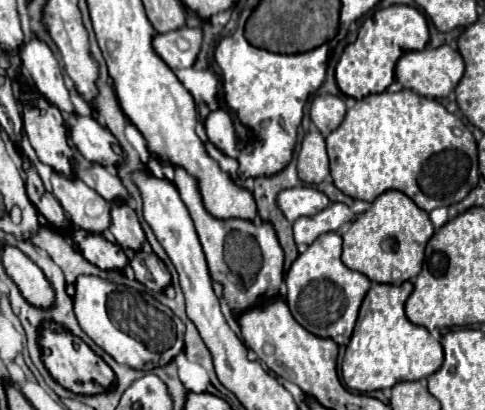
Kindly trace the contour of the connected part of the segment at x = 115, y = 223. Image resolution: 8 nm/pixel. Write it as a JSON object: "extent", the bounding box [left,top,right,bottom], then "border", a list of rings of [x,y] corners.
{"extent":[110,205,146,251],"border":[[[112,205],[112,225],[110,233],[114,235],[116,243],[124,249],[142,251],[142,245],[146,243],[146,235],[142,231],[142,225],[138,221],[136,211],[128,205]]]}

